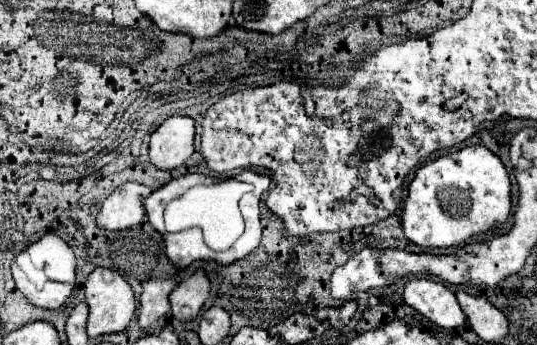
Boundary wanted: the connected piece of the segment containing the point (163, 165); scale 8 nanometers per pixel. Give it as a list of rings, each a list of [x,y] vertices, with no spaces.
[[[189,116],[167,118],[149,142],[151,164],[161,170],[173,170],[189,160],[195,146],[195,120]]]

